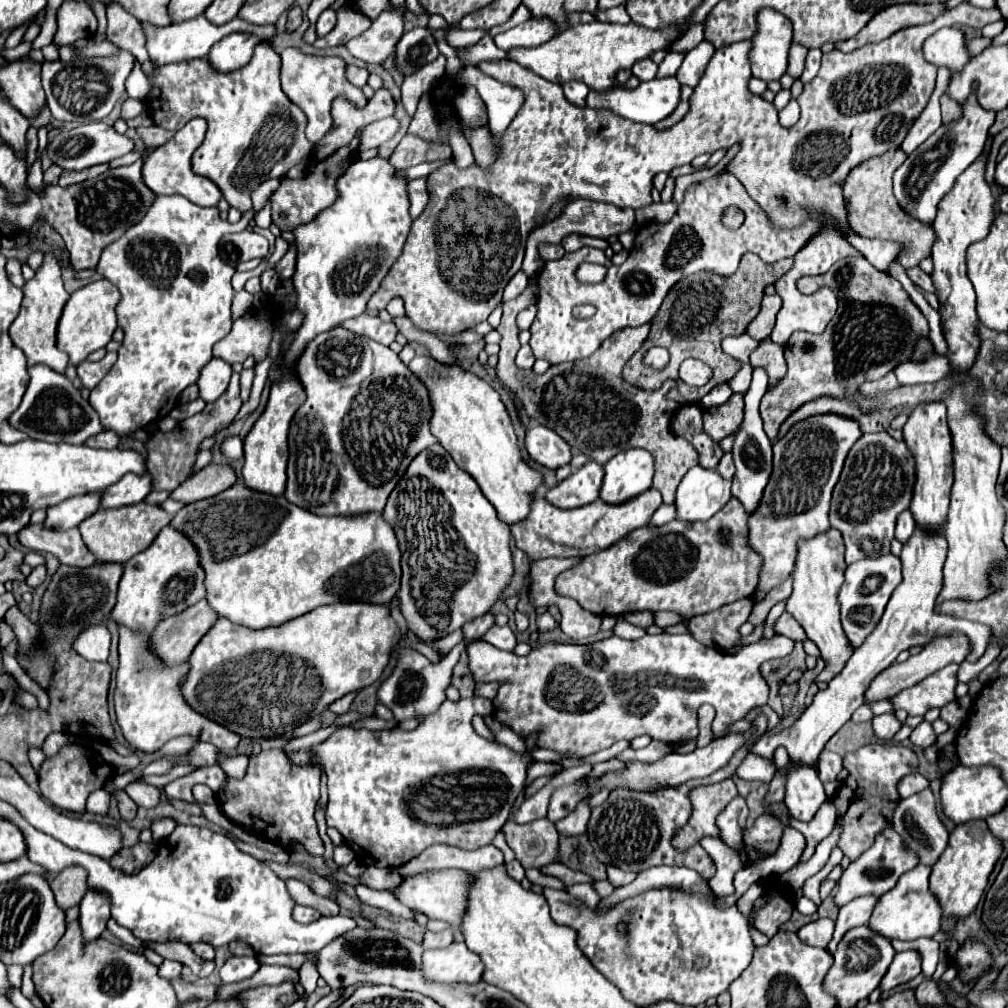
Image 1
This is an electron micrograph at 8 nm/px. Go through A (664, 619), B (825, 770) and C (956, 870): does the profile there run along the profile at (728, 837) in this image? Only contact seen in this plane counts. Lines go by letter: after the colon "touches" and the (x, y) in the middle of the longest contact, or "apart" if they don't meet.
A: apart
B: apart
C: apart

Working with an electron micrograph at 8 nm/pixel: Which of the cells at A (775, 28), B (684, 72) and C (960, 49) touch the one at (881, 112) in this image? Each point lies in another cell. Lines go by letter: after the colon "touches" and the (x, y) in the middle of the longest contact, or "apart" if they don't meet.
A: touches (749, 59)
B: touches (705, 69)
C: touches (923, 47)

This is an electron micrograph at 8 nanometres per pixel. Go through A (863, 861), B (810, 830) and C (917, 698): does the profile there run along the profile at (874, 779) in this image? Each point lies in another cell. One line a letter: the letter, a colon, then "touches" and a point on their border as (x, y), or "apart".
A: touches (872, 844)
B: touches (834, 809)
C: apart

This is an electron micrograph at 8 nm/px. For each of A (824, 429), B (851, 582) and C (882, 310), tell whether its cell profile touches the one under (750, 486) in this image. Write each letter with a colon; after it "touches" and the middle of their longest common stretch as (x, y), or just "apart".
A: touches (768, 480)
B: apart
C: touches (761, 417)

